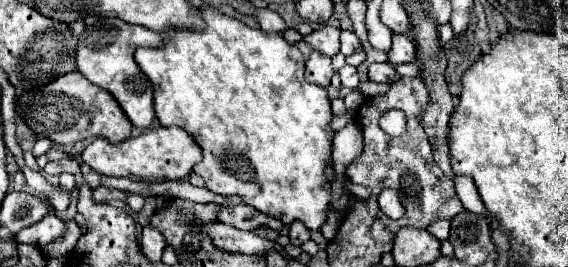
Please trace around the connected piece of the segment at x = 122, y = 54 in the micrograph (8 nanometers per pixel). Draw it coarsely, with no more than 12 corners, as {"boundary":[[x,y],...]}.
{"boundary":[[101,18],[79,36],[77,70],[153,122],[153,86],[133,60],[161,34]]}

